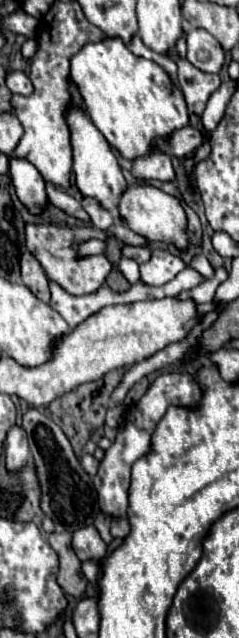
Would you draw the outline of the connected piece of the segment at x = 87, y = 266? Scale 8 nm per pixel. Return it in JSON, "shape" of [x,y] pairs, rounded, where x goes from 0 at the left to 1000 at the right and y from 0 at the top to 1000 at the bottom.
{"shape":[[[159,348],[159,351],[117,351],[105,356],[105,381],[121,395],[151,401],[151,408],[184,417],[201,426],[209,439],[251,442],[251,448],[289,461],[343,464],[402,458],[435,442],[452,426],[469,423],[469,414],[452,404],[427,401],[360,401],[326,406],[314,403],[322,386],[377,373],[448,375],[444,364],[397,357],[285,357],[285,354],[243,354],[209,348]]]}

